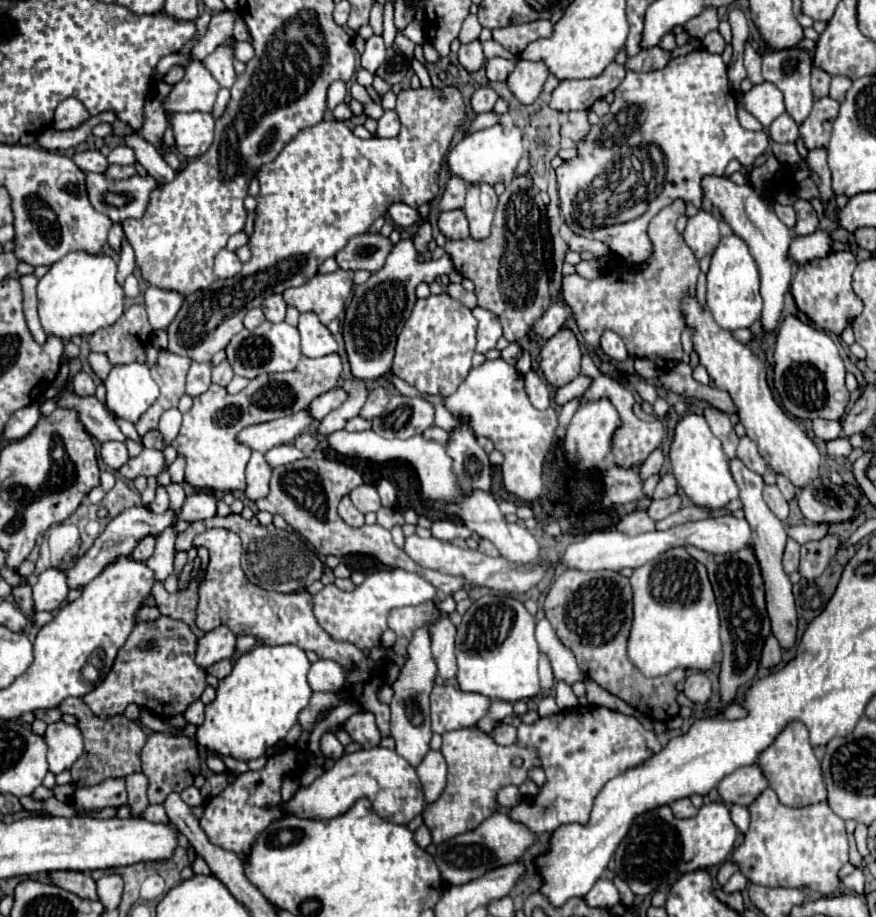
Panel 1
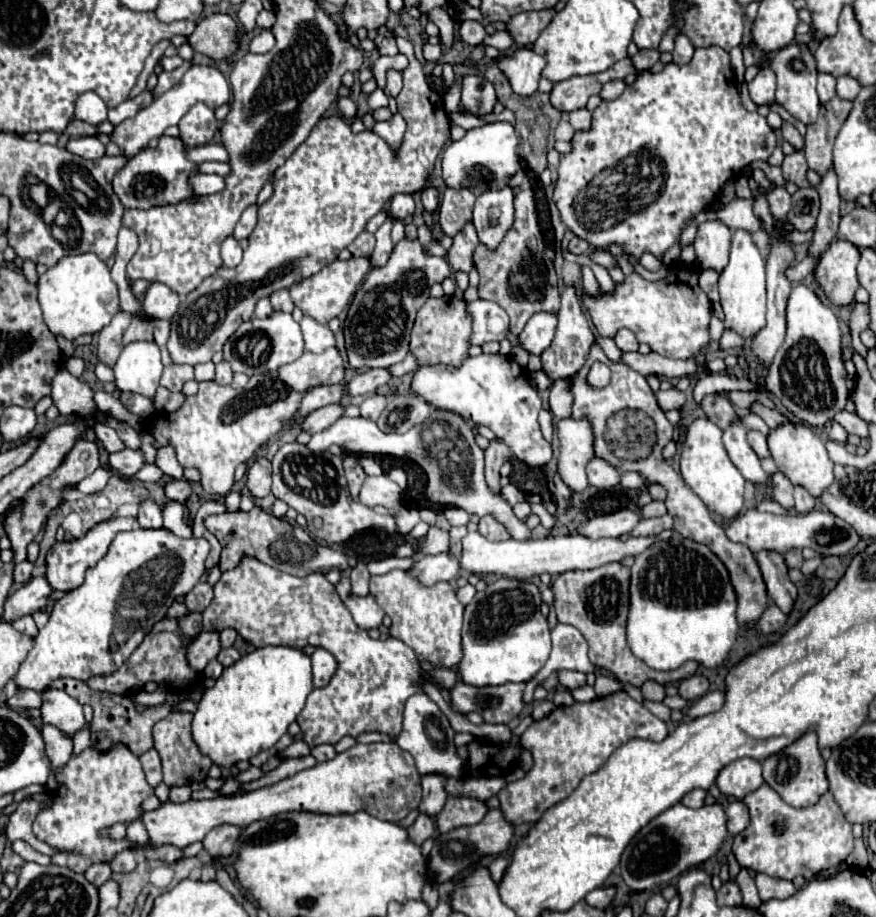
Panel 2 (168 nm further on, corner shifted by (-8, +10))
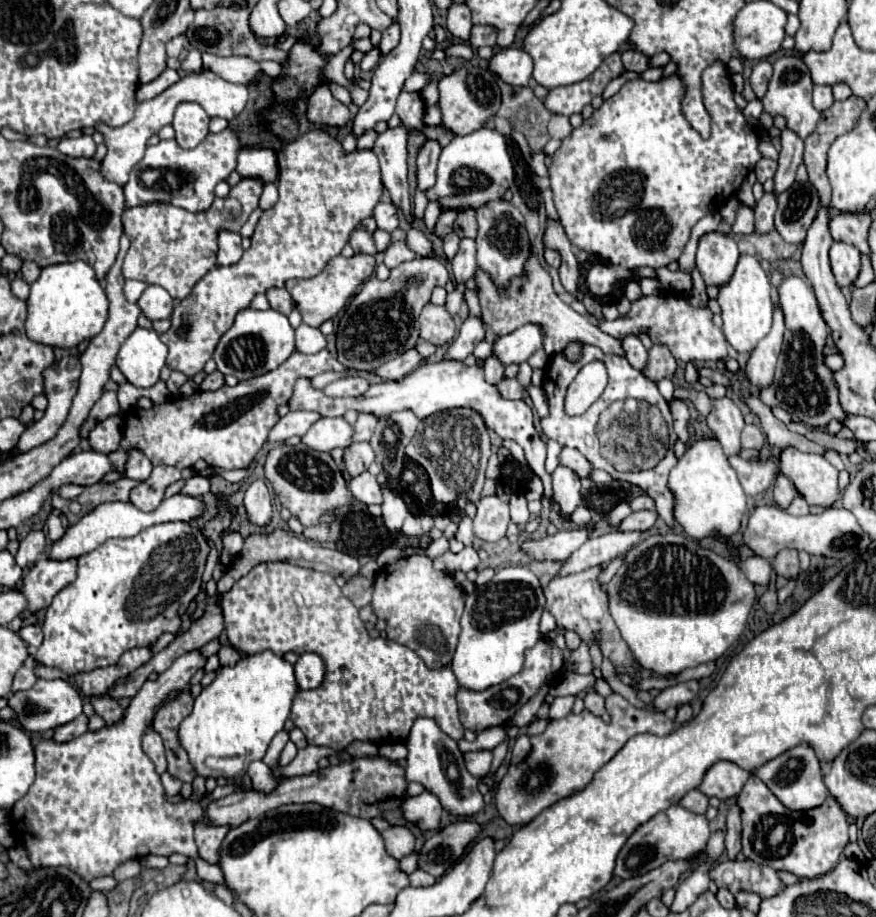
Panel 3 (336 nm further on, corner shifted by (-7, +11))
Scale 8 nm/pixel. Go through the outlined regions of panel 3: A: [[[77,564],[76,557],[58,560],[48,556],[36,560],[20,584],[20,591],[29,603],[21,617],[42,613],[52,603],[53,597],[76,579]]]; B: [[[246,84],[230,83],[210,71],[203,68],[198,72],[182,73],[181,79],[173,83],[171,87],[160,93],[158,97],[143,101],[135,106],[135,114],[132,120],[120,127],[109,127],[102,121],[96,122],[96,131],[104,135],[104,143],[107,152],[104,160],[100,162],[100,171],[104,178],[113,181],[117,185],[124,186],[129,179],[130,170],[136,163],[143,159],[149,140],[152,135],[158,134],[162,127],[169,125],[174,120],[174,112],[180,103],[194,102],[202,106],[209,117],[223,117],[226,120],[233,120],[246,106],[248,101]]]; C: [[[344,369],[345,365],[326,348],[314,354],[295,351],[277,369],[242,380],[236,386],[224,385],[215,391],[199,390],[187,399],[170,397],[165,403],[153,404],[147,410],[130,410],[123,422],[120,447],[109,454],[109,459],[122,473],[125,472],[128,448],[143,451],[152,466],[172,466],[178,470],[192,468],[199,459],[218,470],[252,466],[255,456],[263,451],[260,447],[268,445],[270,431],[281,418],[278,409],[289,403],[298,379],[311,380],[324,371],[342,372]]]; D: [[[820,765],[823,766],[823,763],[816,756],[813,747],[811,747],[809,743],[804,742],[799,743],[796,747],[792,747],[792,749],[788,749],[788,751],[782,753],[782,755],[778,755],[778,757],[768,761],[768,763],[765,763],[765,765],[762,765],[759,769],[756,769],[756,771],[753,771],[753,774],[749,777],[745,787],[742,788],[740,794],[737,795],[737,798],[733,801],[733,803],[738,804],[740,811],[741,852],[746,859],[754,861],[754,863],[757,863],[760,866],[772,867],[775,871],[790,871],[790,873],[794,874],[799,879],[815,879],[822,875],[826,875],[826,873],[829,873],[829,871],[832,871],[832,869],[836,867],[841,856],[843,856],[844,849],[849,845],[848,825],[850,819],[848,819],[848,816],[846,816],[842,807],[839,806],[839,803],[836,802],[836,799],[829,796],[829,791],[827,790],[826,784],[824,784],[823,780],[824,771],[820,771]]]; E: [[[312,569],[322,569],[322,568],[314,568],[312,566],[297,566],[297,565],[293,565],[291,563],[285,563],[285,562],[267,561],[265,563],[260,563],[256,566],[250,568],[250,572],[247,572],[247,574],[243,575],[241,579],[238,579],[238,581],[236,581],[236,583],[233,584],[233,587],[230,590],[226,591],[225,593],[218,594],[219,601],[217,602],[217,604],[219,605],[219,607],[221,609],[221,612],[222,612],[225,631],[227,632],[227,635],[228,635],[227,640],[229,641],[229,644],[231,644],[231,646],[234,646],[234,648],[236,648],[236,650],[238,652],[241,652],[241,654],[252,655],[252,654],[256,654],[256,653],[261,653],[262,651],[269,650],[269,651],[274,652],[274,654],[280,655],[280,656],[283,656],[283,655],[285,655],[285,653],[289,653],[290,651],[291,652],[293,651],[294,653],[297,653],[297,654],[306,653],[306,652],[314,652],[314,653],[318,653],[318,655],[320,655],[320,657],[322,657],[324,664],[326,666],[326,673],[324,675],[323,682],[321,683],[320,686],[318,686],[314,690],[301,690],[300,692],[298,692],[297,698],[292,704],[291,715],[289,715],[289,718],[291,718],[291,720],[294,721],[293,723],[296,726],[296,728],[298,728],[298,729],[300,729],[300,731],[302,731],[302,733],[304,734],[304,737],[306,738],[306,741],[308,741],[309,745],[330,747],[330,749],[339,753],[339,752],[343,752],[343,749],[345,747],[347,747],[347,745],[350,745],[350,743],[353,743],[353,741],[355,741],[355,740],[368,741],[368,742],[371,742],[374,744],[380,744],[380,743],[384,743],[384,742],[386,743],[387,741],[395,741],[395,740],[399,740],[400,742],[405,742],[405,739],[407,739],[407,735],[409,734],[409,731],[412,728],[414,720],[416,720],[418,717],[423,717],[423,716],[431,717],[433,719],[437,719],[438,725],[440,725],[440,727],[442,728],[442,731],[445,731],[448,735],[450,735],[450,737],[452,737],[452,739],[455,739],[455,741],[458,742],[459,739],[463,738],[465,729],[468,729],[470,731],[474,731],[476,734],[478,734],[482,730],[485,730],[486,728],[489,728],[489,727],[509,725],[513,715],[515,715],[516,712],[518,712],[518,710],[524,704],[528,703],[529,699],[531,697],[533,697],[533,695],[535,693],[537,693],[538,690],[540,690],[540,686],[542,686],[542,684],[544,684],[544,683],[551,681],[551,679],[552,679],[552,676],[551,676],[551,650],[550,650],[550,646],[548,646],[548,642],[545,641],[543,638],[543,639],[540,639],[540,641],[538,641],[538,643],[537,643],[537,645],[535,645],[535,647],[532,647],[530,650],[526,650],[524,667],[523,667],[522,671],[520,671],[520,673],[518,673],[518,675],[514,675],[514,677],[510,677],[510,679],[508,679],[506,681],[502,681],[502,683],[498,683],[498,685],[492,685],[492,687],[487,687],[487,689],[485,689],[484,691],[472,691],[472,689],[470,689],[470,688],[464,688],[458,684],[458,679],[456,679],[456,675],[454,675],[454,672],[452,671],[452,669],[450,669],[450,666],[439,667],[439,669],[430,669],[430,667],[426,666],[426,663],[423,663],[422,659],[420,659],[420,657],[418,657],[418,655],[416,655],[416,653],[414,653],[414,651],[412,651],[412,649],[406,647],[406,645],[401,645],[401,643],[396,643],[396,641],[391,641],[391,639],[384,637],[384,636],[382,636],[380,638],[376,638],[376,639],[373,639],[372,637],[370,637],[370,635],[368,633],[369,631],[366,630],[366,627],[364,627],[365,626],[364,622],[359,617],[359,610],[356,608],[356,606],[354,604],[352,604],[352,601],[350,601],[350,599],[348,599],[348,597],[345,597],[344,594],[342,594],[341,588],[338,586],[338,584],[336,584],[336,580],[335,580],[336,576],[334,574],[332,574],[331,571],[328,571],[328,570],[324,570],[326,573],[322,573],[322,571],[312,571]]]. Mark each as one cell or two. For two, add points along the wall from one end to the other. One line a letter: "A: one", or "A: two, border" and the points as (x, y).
A: one
B: one
C: one
D: two, border (752, 774), (755, 774), (792, 810), (807, 810), (818, 806), (829, 796)
E: two, border (460, 686), (456, 691), (455, 697), (458, 718), (465, 728)

